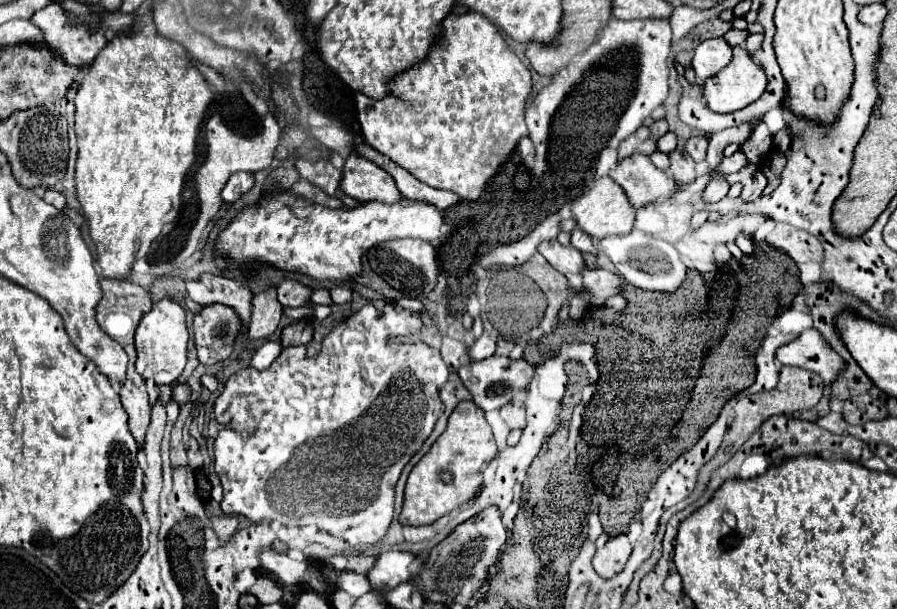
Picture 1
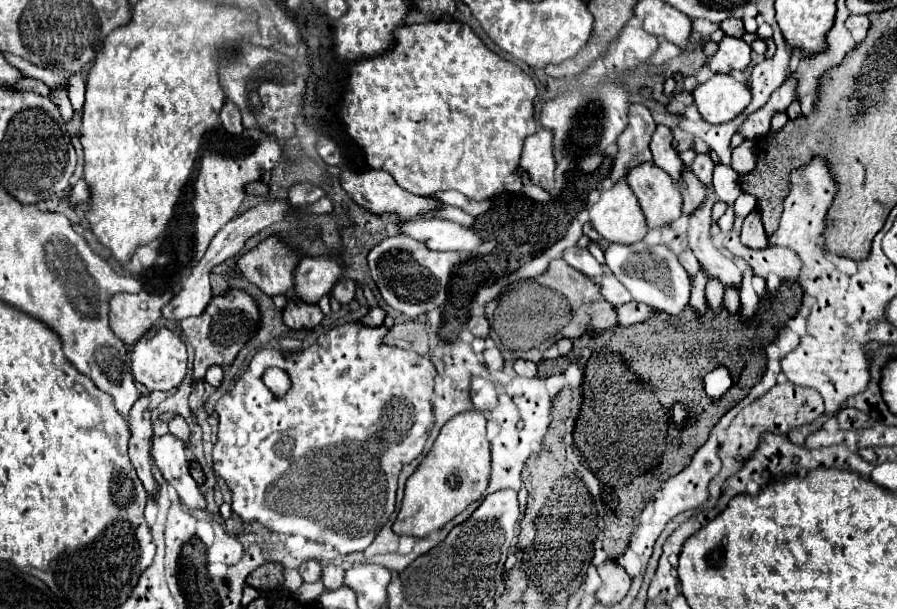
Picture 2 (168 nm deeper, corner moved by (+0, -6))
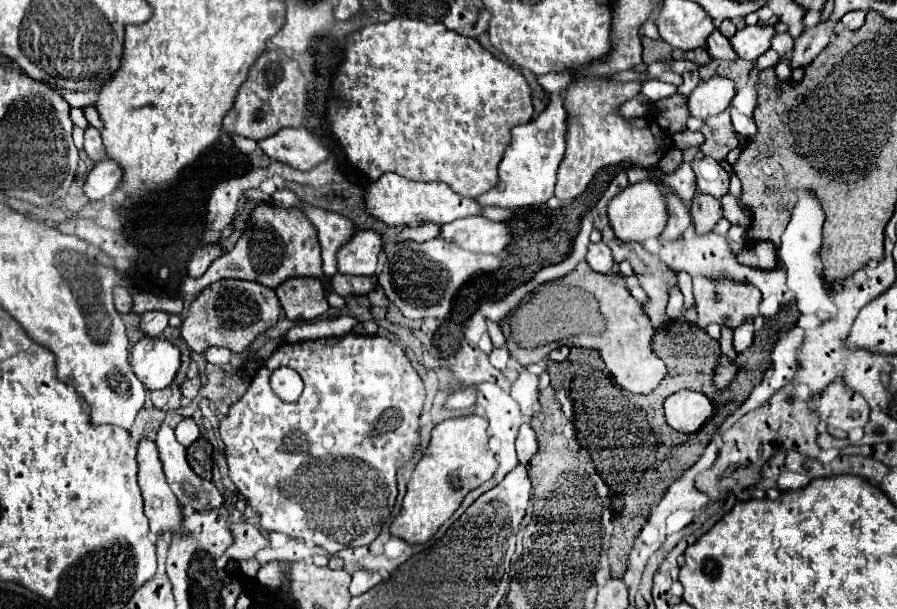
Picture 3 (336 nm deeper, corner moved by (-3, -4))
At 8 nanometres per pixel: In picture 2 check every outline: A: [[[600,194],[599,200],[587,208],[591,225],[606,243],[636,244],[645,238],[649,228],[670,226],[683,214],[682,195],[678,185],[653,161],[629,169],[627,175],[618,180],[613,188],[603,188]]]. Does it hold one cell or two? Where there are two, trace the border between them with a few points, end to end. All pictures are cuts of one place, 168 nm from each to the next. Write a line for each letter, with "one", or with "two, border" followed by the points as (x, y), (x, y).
A: two, border (624, 176), (638, 199), (638, 204), (644, 213), (646, 224), (649, 227)

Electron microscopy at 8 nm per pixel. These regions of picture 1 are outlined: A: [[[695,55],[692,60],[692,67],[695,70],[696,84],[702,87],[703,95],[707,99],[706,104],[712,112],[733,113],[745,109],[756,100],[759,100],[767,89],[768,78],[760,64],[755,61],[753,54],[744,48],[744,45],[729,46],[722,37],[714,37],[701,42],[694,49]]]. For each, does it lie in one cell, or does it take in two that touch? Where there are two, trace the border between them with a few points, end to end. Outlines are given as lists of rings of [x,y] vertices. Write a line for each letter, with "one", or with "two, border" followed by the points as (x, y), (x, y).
A: two, border (732, 46), (730, 60), (700, 85)

